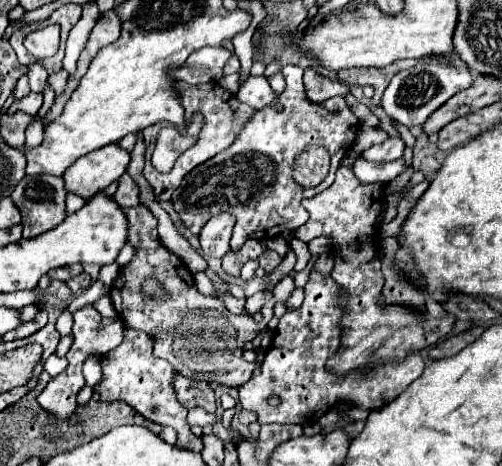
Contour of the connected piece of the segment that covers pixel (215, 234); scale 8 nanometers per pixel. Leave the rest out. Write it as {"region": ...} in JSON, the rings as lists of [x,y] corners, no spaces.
{"region":[[[228,212],[216,214],[212,216],[204,228],[198,234],[200,240],[200,248],[204,252],[204,256],[212,256],[212,258],[222,258],[224,252],[230,250],[230,236],[232,236],[232,228],[234,228],[236,218]]]}

